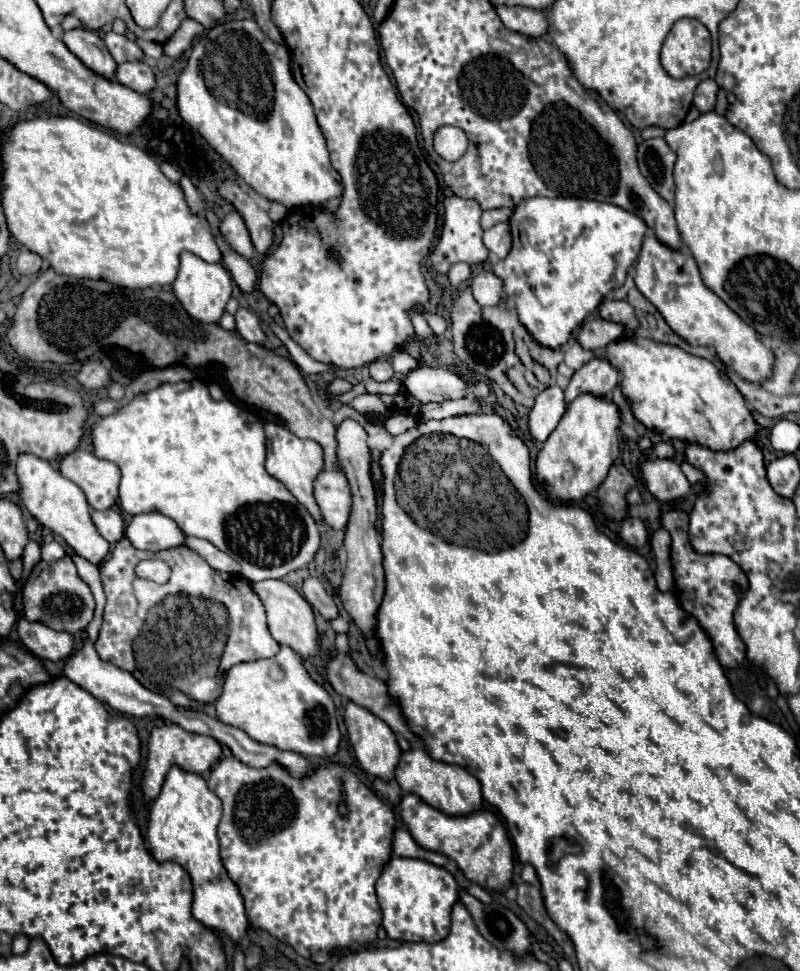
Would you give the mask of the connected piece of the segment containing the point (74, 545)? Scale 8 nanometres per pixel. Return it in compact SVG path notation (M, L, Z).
M22 454L18 458L18 480L22 484L20 496L28 512L46 528L50 528L54 534L62 536L64 542L82 558L86 558L92 564L104 562L104 558L110 552L110 544L98 534L96 526L92 524L90 516L90 504L84 496L84 492L68 478L64 478L54 466L50 466L46 460L40 460L32 454Z

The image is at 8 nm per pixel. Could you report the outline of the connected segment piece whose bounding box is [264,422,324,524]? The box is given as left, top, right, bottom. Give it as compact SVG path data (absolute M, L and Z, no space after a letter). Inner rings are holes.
M268 422L268 424L264 424L264 430L266 430L266 438L268 438L268 442L266 442L266 448L268 448L266 470L276 480L280 480L292 492L292 496L312 514L312 518L320 524L322 514L320 514L320 508L318 508L318 504L314 500L314 480L324 470L324 452L320 448L320 444L314 442L314 440L298 438L296 434L292 434L282 424Z

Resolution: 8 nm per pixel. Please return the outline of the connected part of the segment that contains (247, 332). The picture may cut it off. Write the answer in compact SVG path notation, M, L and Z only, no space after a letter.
M240 308L234 318L236 318L236 330L238 330L248 342L264 344L266 334L264 334L264 330L262 330L262 326L260 326L260 318L258 318L254 312L250 312L250 310L246 310L246 308Z

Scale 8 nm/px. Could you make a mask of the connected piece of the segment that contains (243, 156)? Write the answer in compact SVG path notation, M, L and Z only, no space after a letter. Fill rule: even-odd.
M226 20L206 30L192 48L188 66L178 78L178 110L202 138L252 186L260 196L294 208L318 204L334 212L340 204L342 182L332 168L326 140L316 124L314 108L304 90L294 82L290 72L290 52L286 46L272 42L254 20Z

